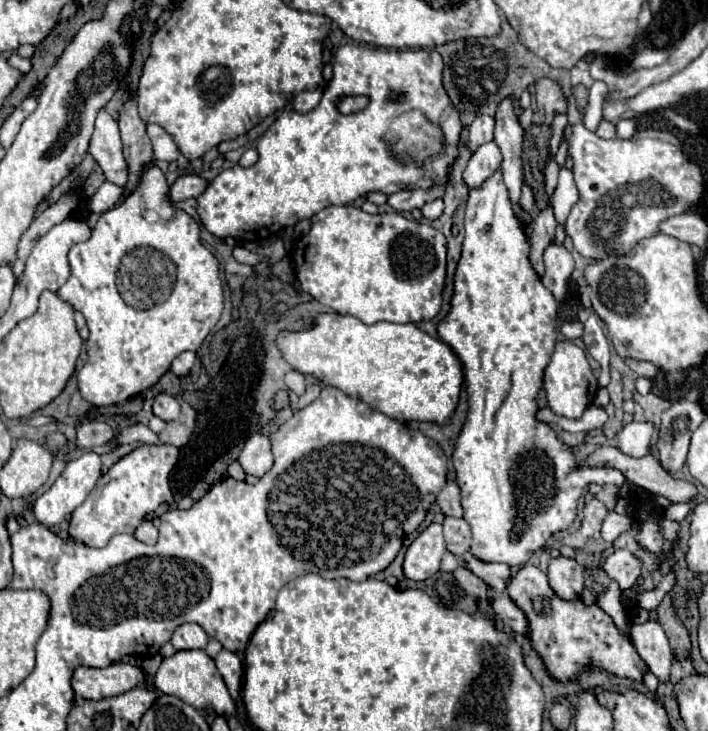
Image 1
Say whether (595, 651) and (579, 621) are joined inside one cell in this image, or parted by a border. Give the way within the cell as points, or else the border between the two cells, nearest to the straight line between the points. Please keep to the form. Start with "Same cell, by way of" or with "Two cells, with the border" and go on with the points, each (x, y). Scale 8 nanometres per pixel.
Same cell, by way of (598, 652)

